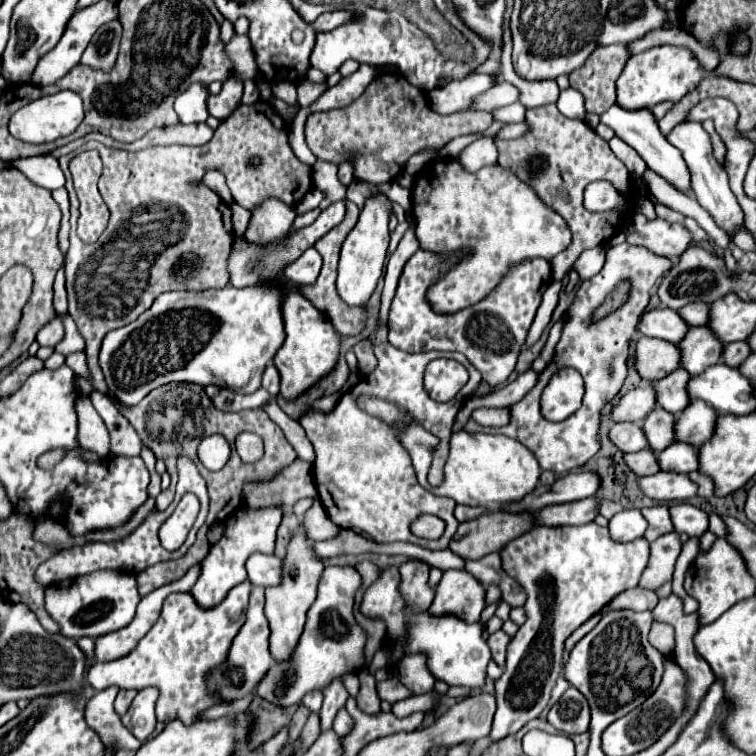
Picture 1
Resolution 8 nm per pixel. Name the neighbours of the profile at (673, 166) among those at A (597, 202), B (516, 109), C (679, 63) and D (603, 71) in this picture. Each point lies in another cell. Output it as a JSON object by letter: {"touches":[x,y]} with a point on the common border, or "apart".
{"A":"apart","B":"apart","C":{"touches":[631,109]},"D":{"touches":[608,108]}}

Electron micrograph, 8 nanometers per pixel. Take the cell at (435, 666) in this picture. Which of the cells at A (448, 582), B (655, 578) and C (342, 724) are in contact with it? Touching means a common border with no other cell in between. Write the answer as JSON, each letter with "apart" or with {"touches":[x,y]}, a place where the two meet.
{"A":{"touches":[454,615]},"B":"apart","C":"apart"}

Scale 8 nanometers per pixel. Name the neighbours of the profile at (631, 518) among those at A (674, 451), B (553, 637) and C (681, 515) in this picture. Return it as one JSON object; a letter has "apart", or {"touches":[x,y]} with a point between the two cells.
{"A":"apart","B":{"touches":[619,541]},"C":"apart"}

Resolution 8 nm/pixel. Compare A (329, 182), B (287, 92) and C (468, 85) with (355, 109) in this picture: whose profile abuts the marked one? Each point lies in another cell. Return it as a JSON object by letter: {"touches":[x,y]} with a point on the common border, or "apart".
{"A":{"touches":[328,161]},"B":"apart","C":{"touches":[435,109]}}

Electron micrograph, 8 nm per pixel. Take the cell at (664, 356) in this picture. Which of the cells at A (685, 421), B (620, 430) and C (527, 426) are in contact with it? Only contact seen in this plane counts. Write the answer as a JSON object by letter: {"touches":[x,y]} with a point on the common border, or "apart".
{"A":"apart","B":"apart","C":{"touches":[632,348]}}

